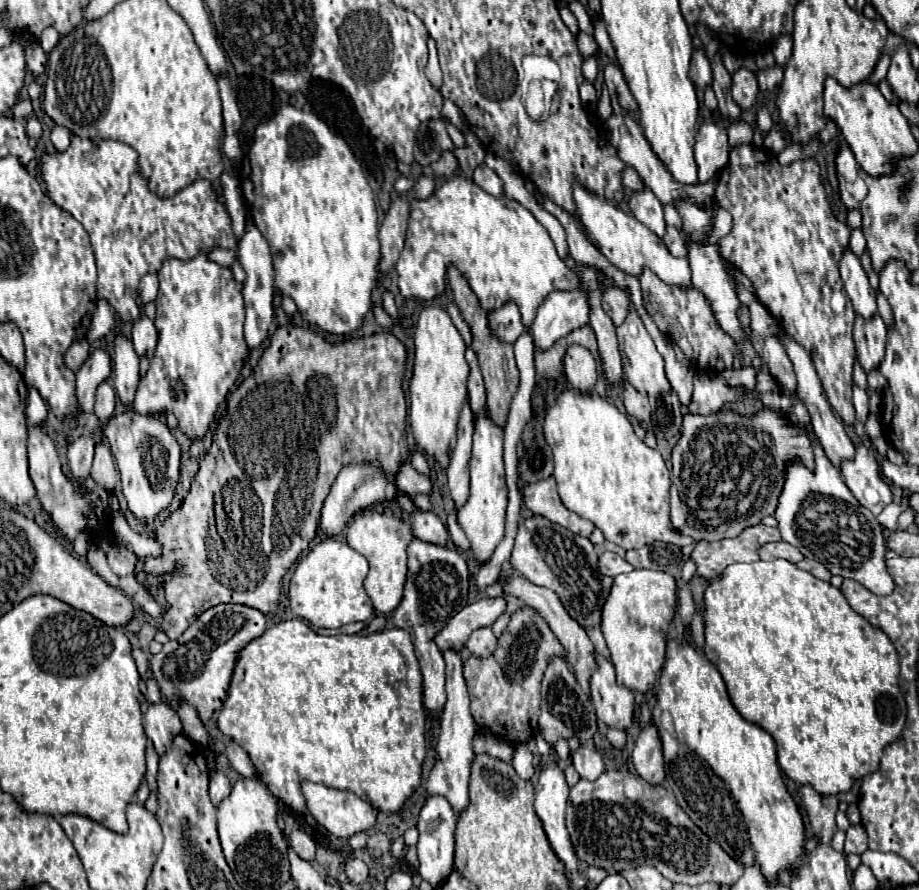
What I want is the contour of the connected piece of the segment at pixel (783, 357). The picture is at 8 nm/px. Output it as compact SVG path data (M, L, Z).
M777 336L765 338L761 358L765 360L765 364L769 364L769 372L773 372L773 376L777 376L777 382L781 384L781 388L785 388L785 392L795 392L797 380L795 380L793 364Z

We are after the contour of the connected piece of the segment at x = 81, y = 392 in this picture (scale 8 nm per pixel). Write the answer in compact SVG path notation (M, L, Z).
M95 350L81 370L77 372L77 404L81 412L93 412L95 406L95 390L97 386L107 380L111 374L111 358L105 350Z

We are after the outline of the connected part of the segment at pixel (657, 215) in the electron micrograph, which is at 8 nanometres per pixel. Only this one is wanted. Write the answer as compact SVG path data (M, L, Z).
M645 186L631 194L627 200L631 214L643 222L651 232L655 232L659 238L665 234L665 218L663 218L663 204L657 200L657 196Z

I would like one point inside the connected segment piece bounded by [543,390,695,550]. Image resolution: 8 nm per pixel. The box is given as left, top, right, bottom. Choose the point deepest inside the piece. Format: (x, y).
(604, 473)

